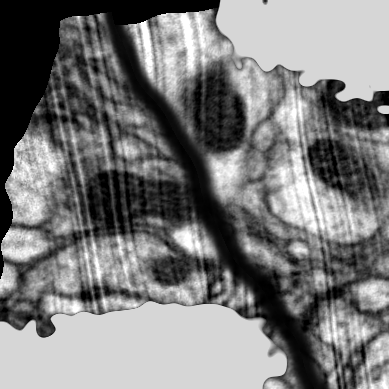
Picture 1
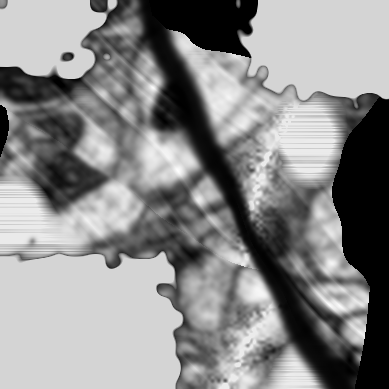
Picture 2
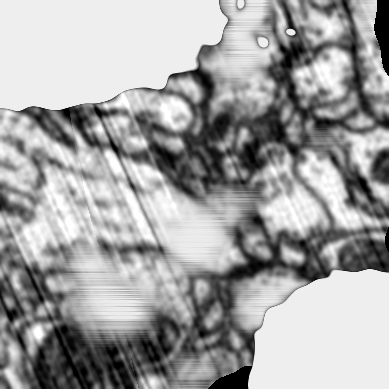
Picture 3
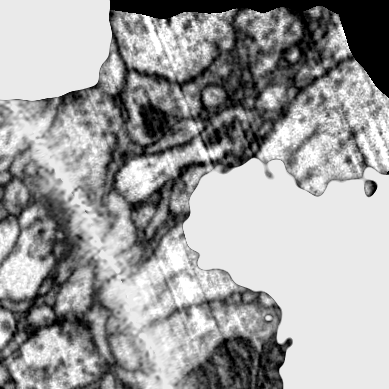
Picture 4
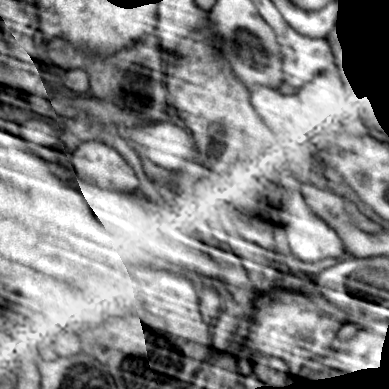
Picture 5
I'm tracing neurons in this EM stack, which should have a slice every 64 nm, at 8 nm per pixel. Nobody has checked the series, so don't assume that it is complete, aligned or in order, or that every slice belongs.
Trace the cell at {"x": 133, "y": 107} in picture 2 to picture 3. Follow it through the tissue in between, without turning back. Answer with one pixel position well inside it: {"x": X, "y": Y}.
{"x": 57, "y": 285}

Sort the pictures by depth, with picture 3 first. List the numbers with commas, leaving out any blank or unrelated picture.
3, 4, 5, 2, 1

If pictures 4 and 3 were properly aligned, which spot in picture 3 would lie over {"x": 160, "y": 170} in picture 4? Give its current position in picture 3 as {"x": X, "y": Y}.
{"x": 152, "y": 107}

